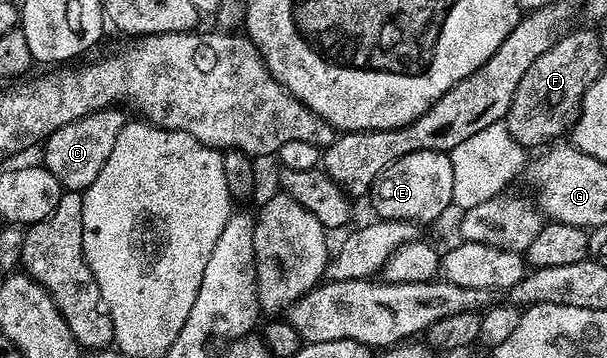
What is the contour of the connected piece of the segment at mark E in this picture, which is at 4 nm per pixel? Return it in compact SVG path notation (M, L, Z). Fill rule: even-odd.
M413 150L411 154L397 158L378 175L368 191L369 198L379 219L391 218L415 224L436 221L446 209L451 209L454 200L449 153L441 150Z

